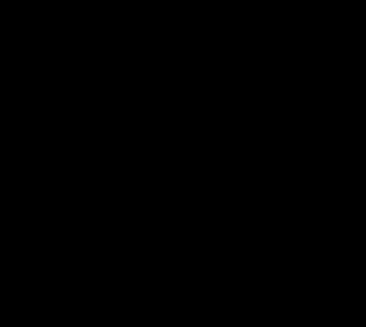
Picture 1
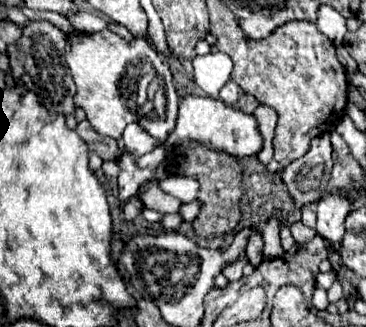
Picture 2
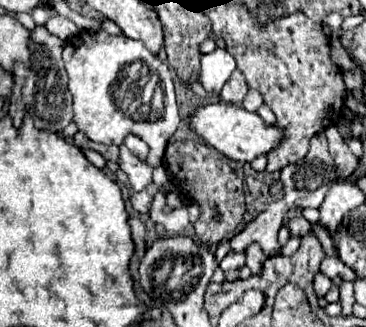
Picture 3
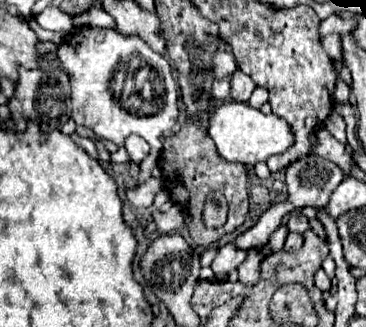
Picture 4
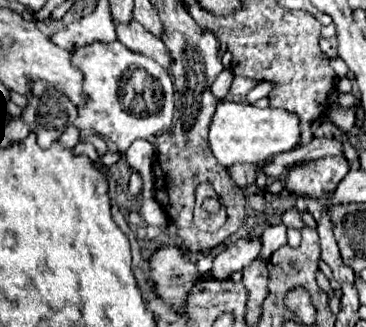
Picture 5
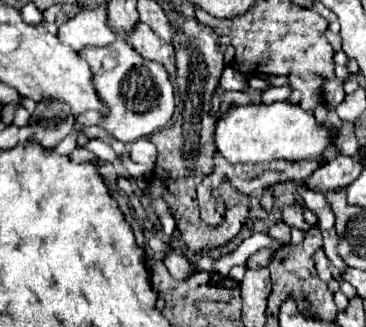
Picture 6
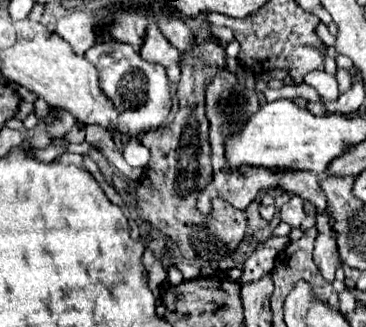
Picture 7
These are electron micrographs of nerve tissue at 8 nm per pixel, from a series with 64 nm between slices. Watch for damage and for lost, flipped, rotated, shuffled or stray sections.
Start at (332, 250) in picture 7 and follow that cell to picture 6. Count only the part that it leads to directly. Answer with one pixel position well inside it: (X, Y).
(322, 264)

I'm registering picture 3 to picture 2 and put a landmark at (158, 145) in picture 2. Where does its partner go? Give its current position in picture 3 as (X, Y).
(159, 146)

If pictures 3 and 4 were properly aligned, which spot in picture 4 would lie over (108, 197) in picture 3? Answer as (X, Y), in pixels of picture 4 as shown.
(104, 195)

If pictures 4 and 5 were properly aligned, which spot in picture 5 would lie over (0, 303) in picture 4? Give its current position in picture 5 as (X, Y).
(10, 295)

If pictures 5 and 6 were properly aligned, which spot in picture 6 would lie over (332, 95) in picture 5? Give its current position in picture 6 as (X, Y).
(337, 93)

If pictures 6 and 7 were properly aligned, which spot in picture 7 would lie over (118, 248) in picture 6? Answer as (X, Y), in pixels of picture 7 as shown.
(118, 252)

